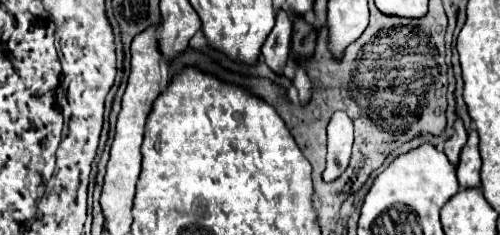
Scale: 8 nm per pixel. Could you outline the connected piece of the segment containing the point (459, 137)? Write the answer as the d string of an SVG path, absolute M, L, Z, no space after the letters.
M458 116L456 118L456 122L454 122L454 134L446 140L446 144L444 144L444 154L448 154L448 158L450 158L450 162L452 164L458 164L458 156L460 156L460 150L462 150L462 146L466 144L466 128L464 128L464 122L462 122L462 118Z

